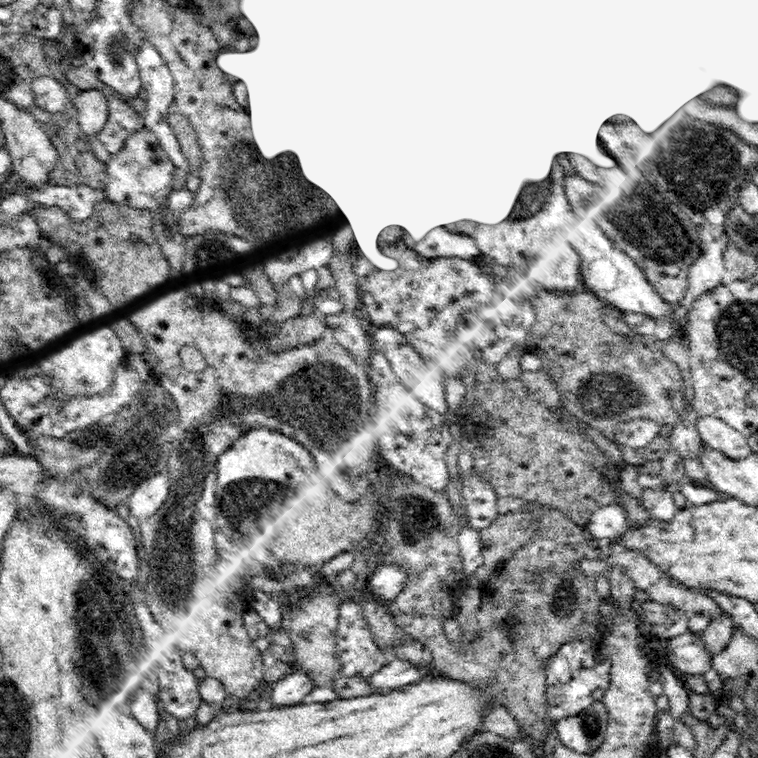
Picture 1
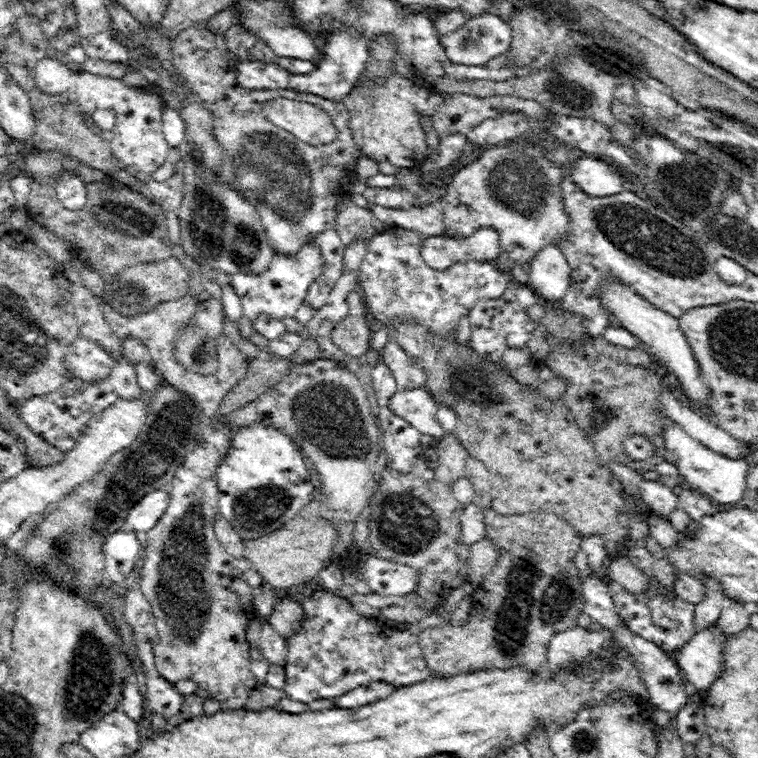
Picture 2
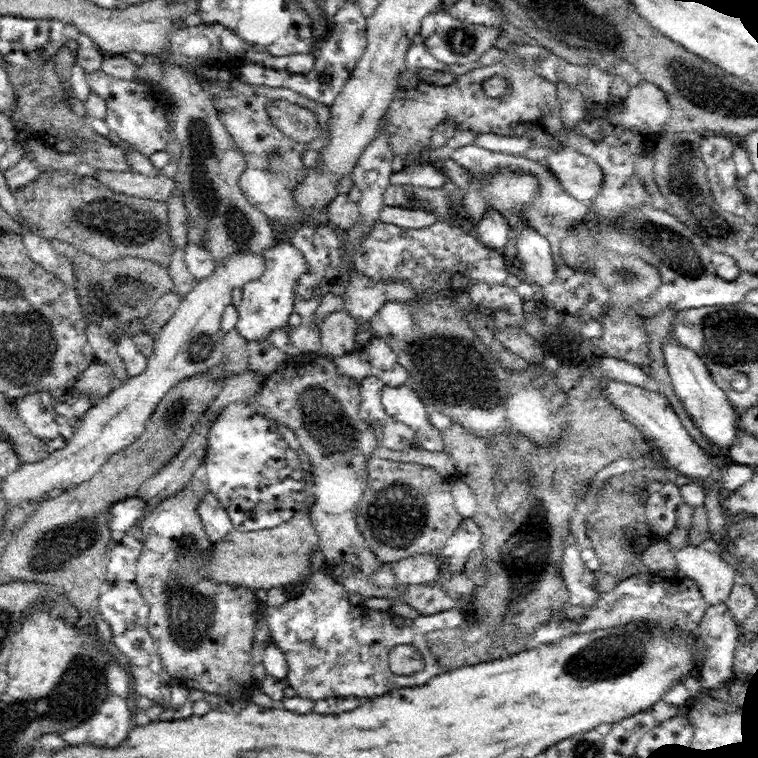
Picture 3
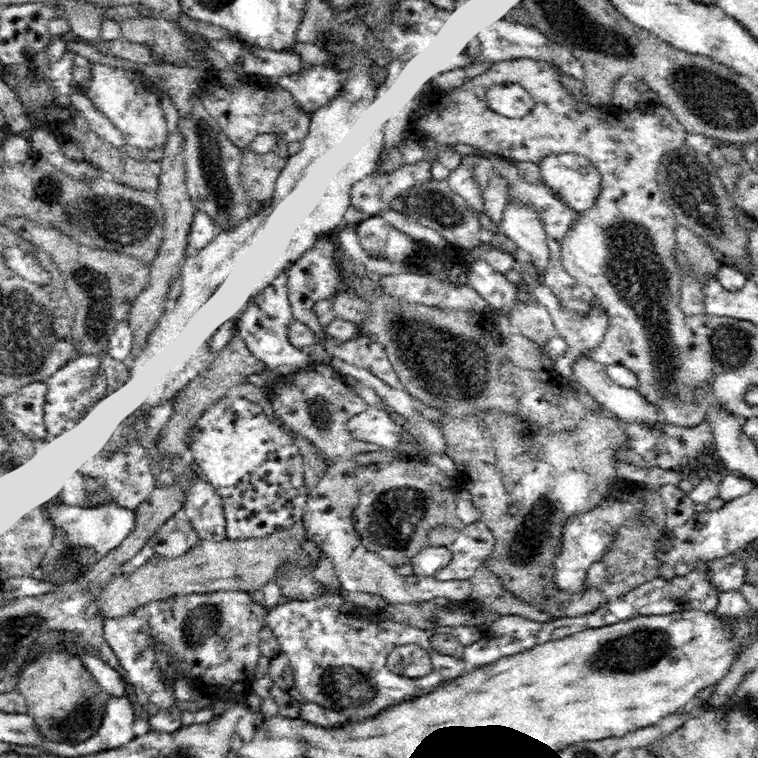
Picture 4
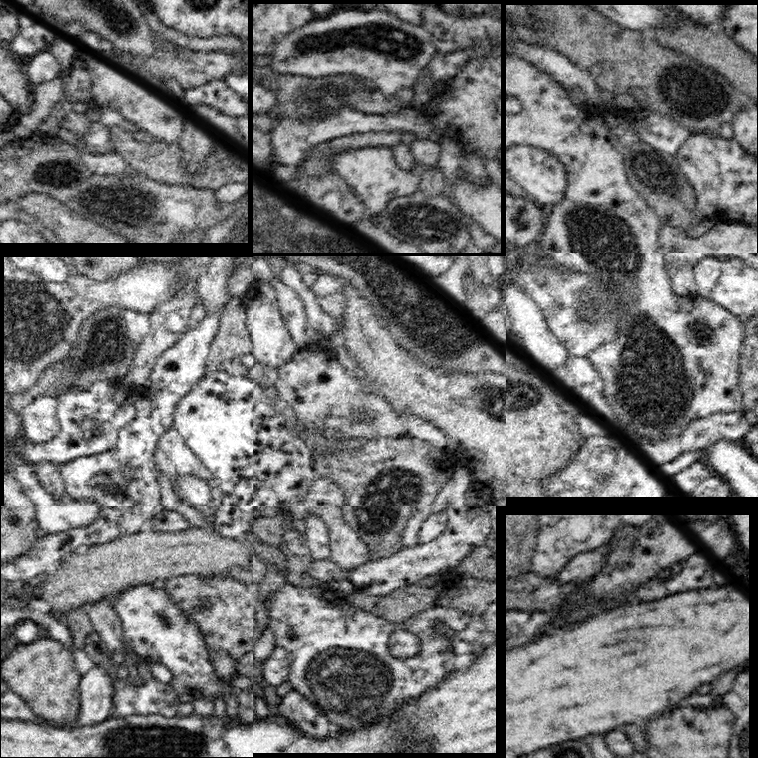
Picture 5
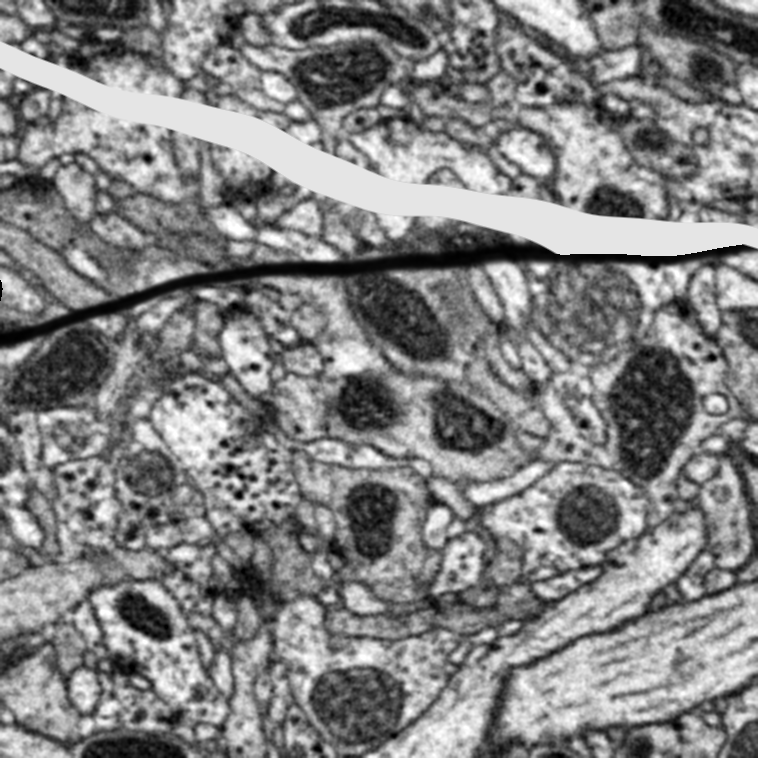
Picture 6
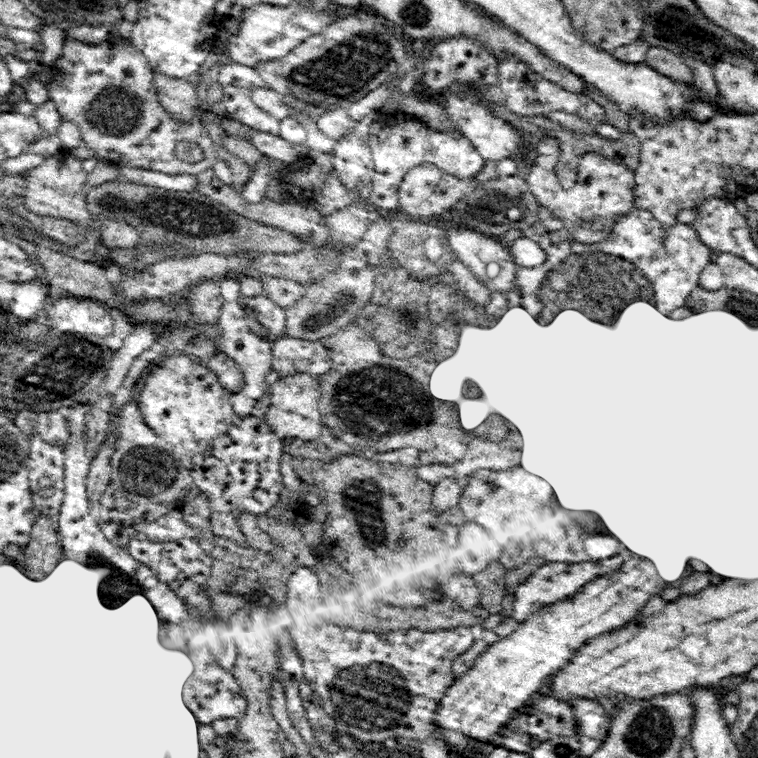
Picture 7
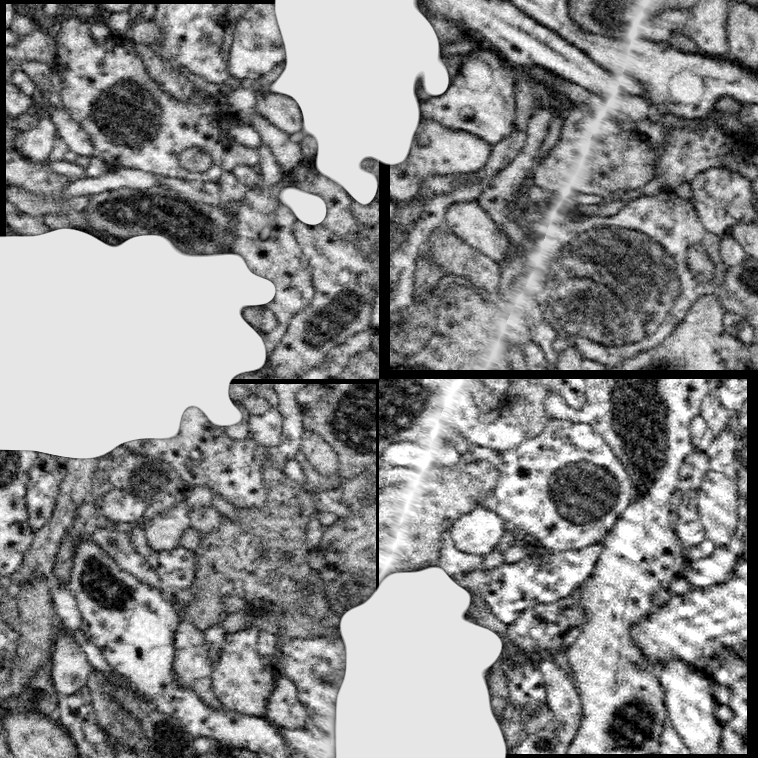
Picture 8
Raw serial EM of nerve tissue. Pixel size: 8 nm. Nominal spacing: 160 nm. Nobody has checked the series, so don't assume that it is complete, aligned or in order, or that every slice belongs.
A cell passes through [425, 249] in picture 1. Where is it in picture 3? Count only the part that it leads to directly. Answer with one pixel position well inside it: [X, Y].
[494, 231]

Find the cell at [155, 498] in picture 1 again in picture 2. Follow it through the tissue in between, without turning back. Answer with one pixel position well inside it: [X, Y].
[146, 514]

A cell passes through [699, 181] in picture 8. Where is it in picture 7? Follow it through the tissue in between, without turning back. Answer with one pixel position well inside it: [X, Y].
[719, 225]

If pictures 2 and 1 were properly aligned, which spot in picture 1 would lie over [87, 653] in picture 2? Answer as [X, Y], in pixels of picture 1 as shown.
[77, 649]

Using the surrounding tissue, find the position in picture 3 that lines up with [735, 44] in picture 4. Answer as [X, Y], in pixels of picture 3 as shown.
[721, 30]

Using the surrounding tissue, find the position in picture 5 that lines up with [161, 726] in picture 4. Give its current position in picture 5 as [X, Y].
[153, 710]

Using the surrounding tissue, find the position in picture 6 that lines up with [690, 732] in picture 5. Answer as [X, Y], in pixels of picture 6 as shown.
[688, 747]

